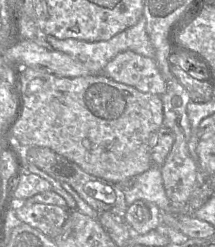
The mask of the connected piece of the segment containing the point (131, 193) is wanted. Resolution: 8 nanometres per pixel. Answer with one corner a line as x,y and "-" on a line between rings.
160,167
150,169
135,177
134,184
123,191
127,206
135,201
145,200
156,204
163,212
171,211
170,201
166,195

